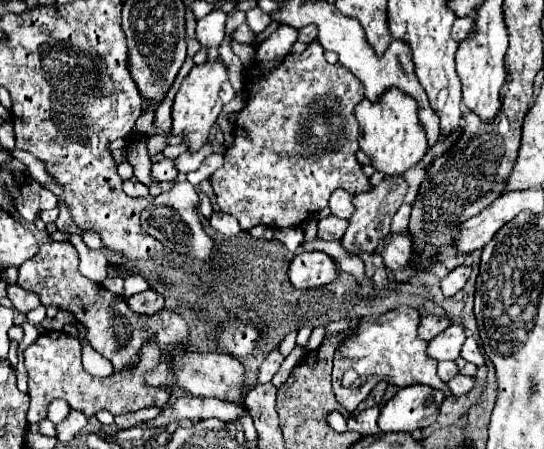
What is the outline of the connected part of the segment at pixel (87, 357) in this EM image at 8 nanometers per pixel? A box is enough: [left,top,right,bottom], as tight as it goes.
[79,338,114,377]

